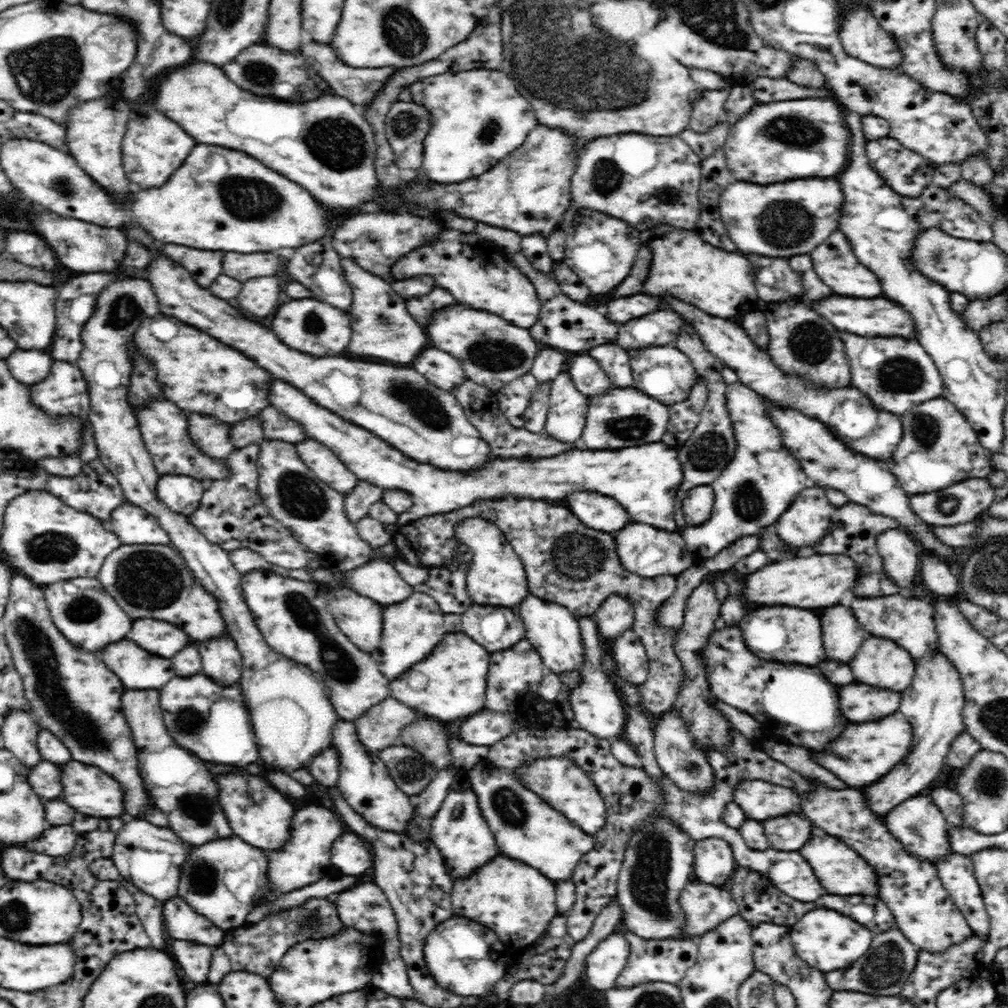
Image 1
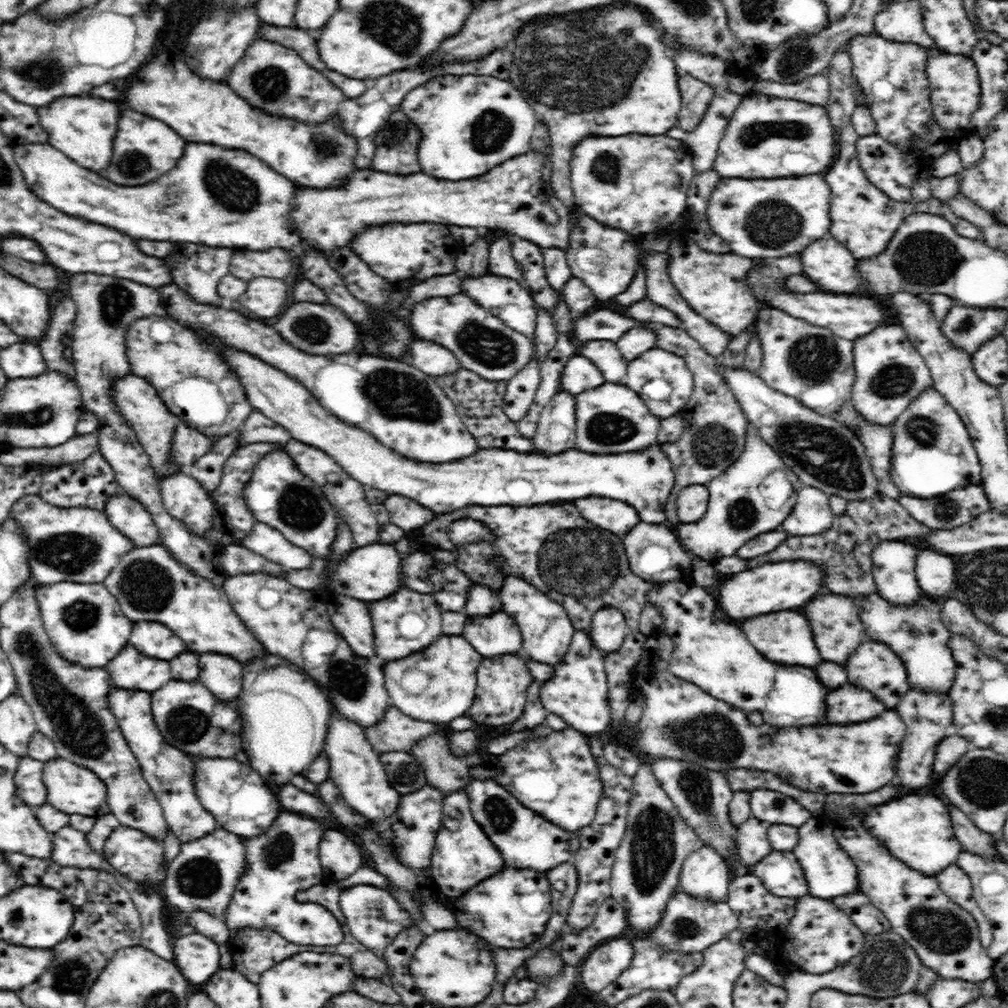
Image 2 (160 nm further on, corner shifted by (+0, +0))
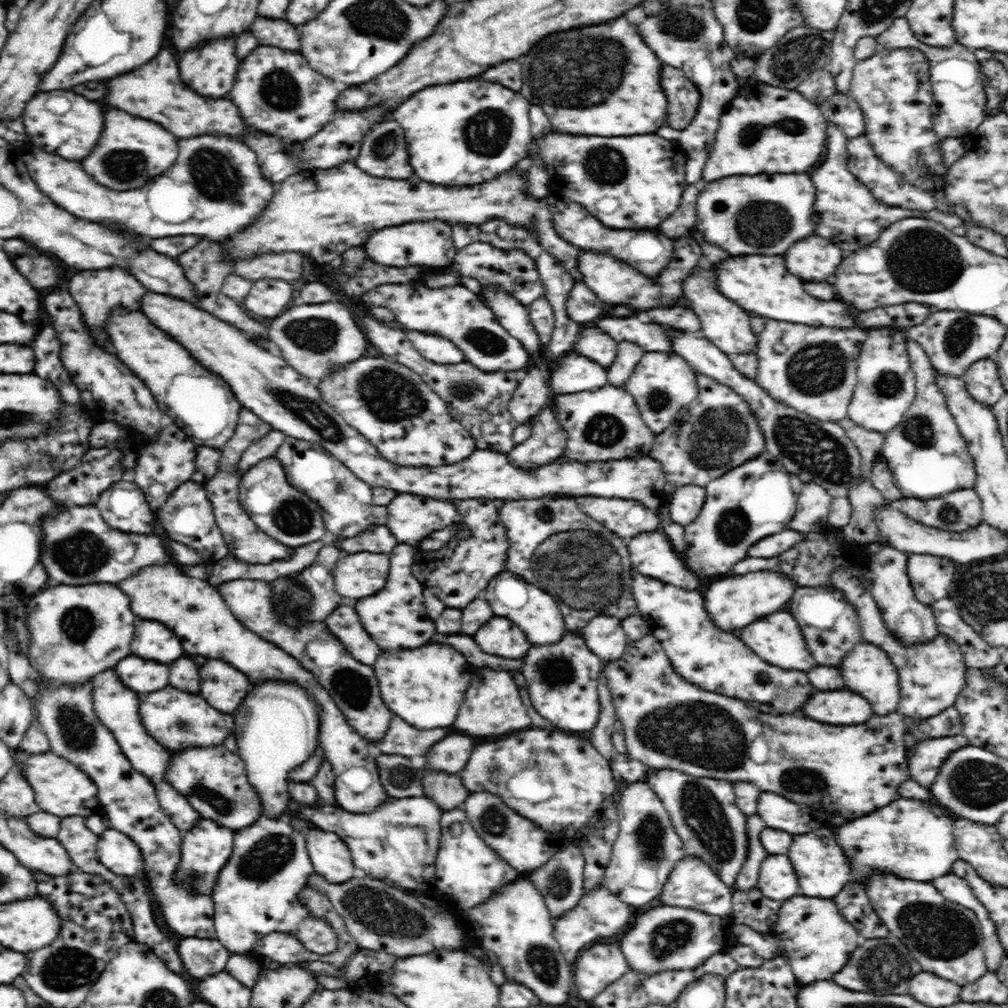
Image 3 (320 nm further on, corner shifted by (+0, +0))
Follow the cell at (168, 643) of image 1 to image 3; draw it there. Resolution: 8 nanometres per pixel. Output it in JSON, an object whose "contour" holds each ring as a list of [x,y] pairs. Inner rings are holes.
{"contour":[[[138,620],[132,640],[132,654],[148,660],[160,660],[162,664],[178,660],[184,650],[176,634],[160,622]]]}

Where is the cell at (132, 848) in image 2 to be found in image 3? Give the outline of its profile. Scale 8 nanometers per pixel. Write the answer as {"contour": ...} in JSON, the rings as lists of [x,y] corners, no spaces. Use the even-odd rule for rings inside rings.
{"contour":[[[112,827],[99,835],[96,858],[117,875],[141,875],[144,865],[142,853],[131,837]]]}

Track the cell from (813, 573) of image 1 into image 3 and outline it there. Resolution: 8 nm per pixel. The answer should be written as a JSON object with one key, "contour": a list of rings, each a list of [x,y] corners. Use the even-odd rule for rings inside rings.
{"contour":[[[750,572],[736,578],[726,578],[726,580],[714,582],[708,588],[702,588],[702,603],[714,627],[730,632],[736,628],[740,630],[766,614],[782,610],[790,602],[794,590],[796,590],[796,584],[778,572]]]}

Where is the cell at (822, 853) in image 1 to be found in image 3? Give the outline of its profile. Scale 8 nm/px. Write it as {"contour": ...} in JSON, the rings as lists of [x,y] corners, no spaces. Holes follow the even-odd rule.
{"contour":[[[826,828],[813,830],[810,834],[799,834],[792,840],[792,848],[788,850],[788,856],[792,860],[792,866],[796,868],[798,884],[802,888],[800,894],[804,896],[816,896],[816,898],[834,898],[846,882],[850,882],[852,876],[848,858],[844,856],[841,846],[836,844],[834,834]]]}

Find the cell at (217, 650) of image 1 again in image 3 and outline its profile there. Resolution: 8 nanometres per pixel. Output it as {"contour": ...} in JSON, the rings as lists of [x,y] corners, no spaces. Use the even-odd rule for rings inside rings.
{"contour":[[[207,660],[200,668],[200,694],[208,705],[233,715],[252,687],[248,677],[221,660]]]}

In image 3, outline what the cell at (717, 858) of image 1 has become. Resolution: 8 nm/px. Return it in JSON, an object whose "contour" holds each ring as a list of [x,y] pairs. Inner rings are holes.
{"contour":[[[686,855],[670,872],[667,884],[664,884],[663,892],[658,898],[660,899],[658,905],[674,905],[674,907],[696,909],[708,915],[728,917],[733,909],[733,891],[734,888],[724,884],[708,862]]]}

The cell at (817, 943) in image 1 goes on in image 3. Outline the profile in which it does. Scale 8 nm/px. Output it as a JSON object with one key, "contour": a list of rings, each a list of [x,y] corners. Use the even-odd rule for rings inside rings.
{"contour":[[[799,892],[780,904],[772,935],[778,943],[776,954],[786,958],[801,985],[832,978],[846,966],[850,954],[859,947],[858,940],[863,940],[856,928],[844,920],[832,900],[816,900]]]}

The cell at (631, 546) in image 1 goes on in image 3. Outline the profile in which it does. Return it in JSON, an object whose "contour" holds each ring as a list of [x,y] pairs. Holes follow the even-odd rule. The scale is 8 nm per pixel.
{"contour":[[[661,530],[638,533],[627,539],[633,568],[641,575],[691,591],[701,589],[700,576],[684,564],[670,539]]]}

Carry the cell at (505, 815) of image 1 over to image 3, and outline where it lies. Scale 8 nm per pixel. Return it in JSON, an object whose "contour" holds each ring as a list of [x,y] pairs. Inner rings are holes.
{"contour":[[[476,791],[469,793],[463,802],[464,812],[468,812],[468,820],[472,820],[472,826],[483,838],[484,842],[498,852],[512,868],[516,868],[520,874],[527,875],[526,870],[536,870],[544,866],[556,852],[573,844],[575,840],[567,839],[562,833],[544,832],[530,820],[518,816],[514,810],[504,805],[504,801],[494,793],[488,791]]]}

